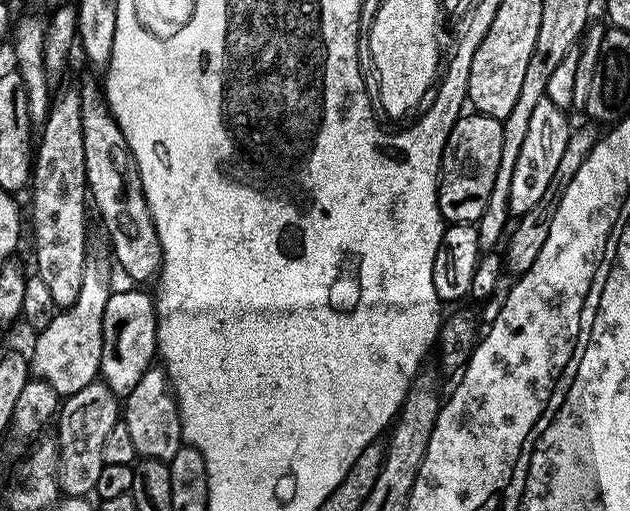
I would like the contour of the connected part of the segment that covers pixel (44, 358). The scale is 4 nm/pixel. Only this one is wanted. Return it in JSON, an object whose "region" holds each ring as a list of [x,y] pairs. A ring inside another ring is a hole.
{"region":[[[86,259],[83,286],[79,289],[79,298],[69,308],[58,311],[51,323],[36,333],[37,341],[31,351],[31,372],[36,379],[45,380],[58,397],[79,394],[83,386],[94,383],[101,369],[103,352],[103,310],[111,291],[109,285],[108,259]]]}

